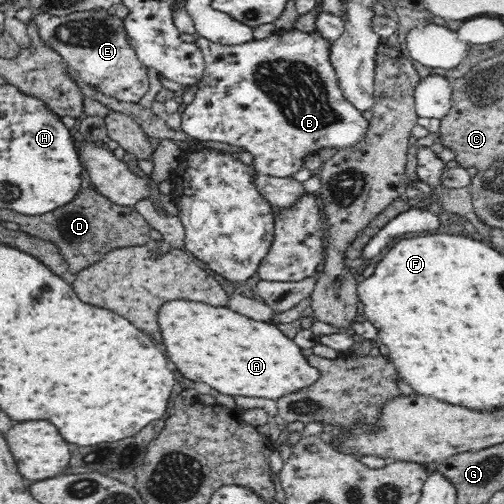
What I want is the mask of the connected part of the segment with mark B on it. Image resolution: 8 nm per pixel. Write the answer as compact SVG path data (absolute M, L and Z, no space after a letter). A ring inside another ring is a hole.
M298 29L289 31L276 30L269 38L264 40L252 40L246 44L238 46L226 46L215 44L206 38L198 37L193 43L201 50L204 57L204 72L196 84L195 98L192 103L182 105L181 107L181 130L195 140L213 140L214 142L223 142L230 146L239 146L246 152L250 152L253 158L253 166L259 173L273 177L290 177L298 170L305 168L305 158L309 155L318 154L322 149L345 149L358 144L366 134L369 122L362 117L361 111L352 106L346 100L343 92L340 90L335 68L331 65L330 55L332 53L332 43L327 42L317 30L313 32L302 32Z

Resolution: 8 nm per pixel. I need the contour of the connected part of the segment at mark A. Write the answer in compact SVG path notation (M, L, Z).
M176 300L164 304L158 316L164 348L176 368L194 382L204 382L231 397L254 396L276 400L302 390L320 378L320 371L308 364L302 350L286 338L275 322L256 322L227 307Z

